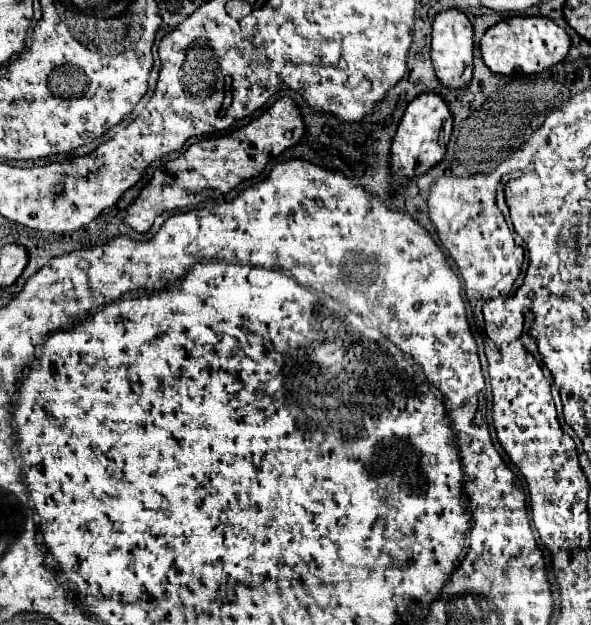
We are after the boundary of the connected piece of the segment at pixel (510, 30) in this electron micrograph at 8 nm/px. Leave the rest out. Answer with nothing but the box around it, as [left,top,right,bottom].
[479,16,569,76]

